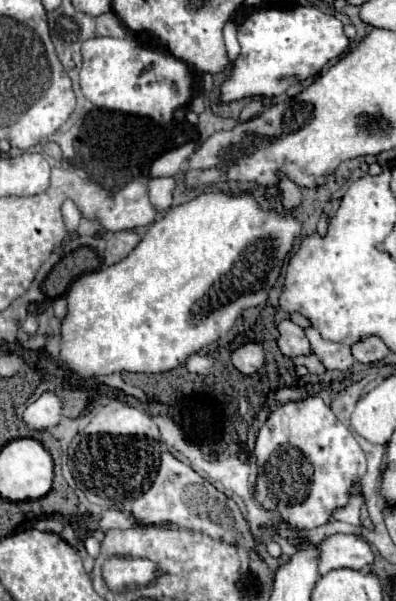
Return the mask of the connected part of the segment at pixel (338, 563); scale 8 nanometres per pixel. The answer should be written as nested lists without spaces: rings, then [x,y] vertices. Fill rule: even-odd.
[[[332,535],[322,541],[320,573],[334,569],[368,569],[374,563],[370,543],[360,535]]]

